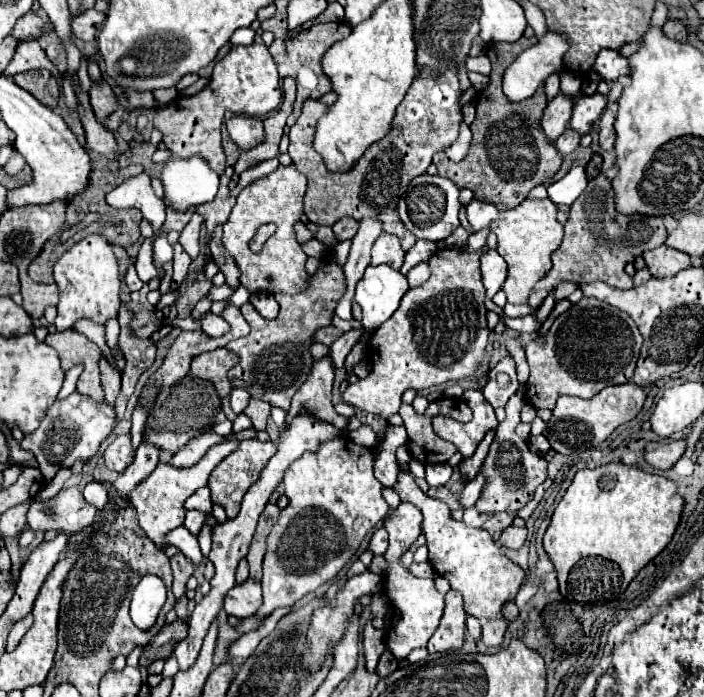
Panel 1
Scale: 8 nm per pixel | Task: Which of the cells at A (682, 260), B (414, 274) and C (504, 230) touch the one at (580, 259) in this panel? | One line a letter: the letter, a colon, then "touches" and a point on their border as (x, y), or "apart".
A: touches (652, 248)
B: apart
C: touches (551, 264)

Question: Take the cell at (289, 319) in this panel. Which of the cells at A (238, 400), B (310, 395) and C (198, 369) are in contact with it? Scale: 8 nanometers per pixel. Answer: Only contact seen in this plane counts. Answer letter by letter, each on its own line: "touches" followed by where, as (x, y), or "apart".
A: touches (243, 387)
B: touches (300, 386)
C: touches (232, 366)

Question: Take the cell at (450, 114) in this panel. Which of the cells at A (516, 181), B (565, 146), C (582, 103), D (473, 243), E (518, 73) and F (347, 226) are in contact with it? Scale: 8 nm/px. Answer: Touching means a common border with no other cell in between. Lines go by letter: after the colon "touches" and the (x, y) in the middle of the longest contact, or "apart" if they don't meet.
A: touches (434, 154)
B: apart
C: apart
D: apart
E: apart
F: touches (346, 216)

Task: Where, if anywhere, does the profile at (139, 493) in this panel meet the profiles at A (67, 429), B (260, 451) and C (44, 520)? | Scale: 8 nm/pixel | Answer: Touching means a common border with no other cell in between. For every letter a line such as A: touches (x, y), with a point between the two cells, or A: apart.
A: apart
B: touches (222, 460)
C: apart

